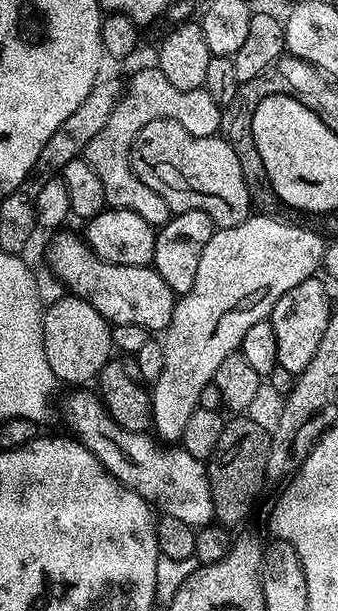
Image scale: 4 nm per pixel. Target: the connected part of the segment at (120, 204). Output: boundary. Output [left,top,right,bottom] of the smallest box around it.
[82,67,224,227]

